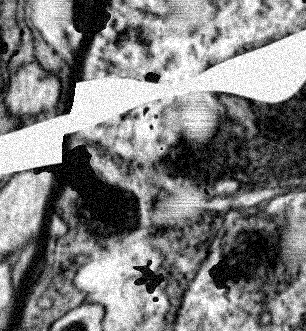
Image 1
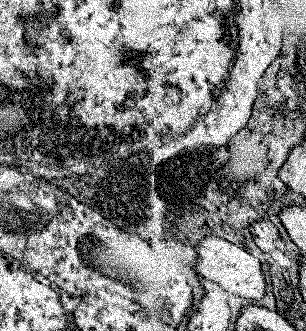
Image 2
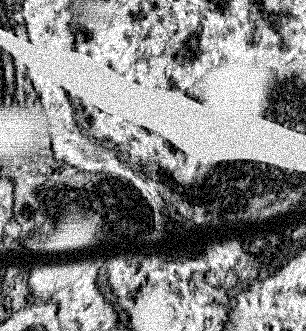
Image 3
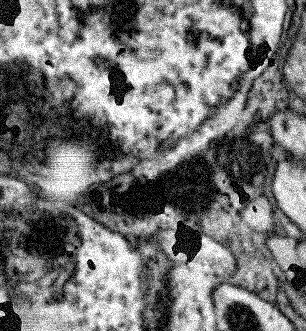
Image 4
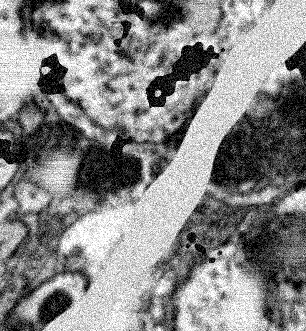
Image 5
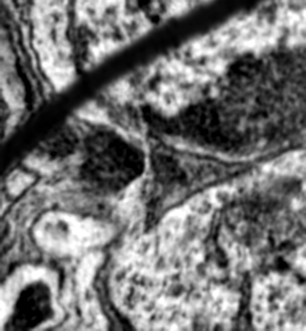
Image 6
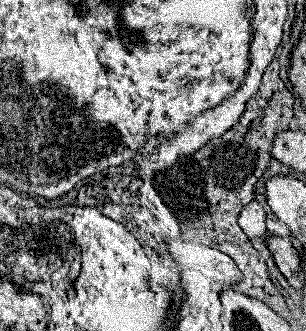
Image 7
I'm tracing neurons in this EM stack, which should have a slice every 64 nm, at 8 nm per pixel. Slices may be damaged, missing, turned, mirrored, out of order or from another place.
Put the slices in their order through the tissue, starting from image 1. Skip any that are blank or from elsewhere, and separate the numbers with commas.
1, 5, 4, 7, 6, 3, 2

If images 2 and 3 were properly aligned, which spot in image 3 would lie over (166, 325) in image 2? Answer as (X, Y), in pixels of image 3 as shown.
(131, 308)

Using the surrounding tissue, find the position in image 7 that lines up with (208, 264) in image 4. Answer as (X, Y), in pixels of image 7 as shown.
(208, 268)

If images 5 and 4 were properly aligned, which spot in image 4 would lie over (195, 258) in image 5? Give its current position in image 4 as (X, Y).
(124, 251)

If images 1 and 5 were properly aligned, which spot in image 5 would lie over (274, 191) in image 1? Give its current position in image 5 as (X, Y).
(286, 187)

